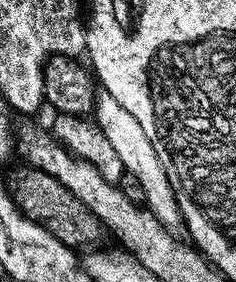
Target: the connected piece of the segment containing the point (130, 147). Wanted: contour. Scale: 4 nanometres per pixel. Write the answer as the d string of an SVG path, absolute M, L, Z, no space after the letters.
M102 89L95 98L94 121L111 143L111 148L119 155L119 160L124 164L126 173L133 174L139 184L142 184L146 205L153 215L169 231L179 234L184 231L182 212L175 200L174 190L170 181L167 180L166 169L155 152L154 145L147 137L147 132L139 125L139 120L128 112L127 108L119 104L109 92Z

